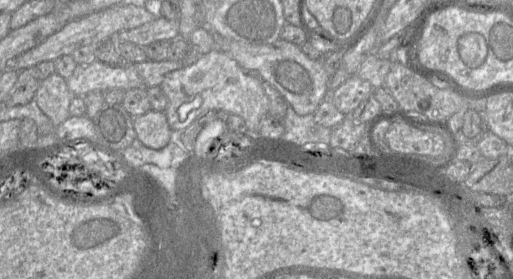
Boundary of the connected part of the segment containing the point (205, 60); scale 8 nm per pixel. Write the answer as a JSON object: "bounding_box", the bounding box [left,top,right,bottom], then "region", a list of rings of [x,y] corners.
{"bounding_box":[160,48,269,133],"region":[[[213,48],[182,68],[164,76],[160,87],[167,98],[164,111],[173,133],[181,133],[198,118],[210,114],[235,114],[243,118],[247,132],[258,133],[258,124],[268,114],[269,100],[254,74],[245,71],[234,59]]]}

